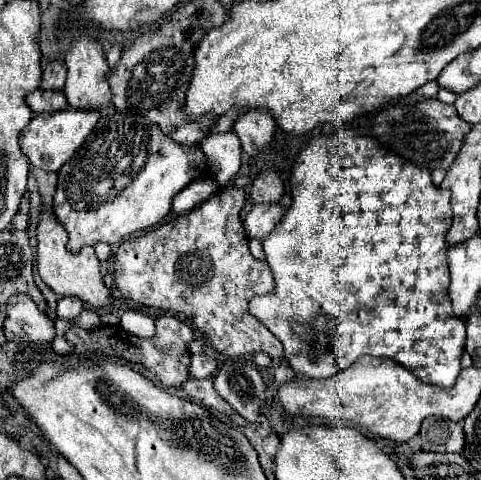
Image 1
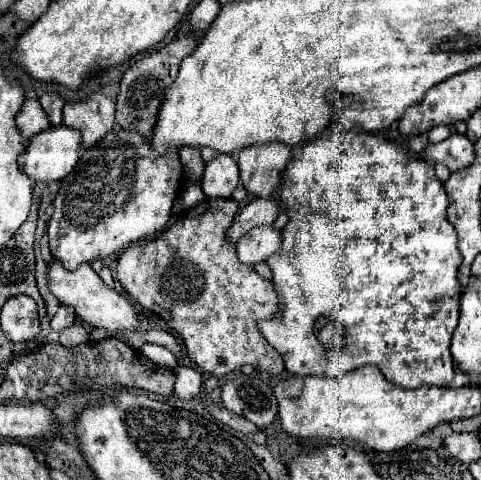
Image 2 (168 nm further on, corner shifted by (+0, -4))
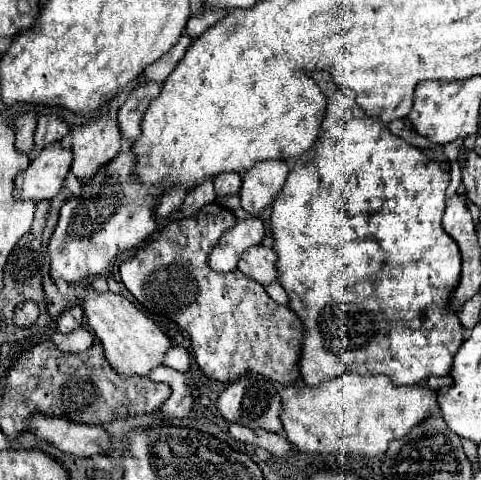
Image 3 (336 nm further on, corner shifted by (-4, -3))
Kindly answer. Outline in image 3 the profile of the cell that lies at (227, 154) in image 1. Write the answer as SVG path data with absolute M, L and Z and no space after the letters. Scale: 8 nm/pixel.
M222 173L220 177L214 177L214 189L218 197L234 195L240 191L240 175L238 173Z

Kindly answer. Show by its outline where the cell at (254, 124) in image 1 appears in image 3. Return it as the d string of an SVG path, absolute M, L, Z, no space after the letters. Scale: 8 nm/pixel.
M264 159L250 167L242 177L242 209L250 215L258 215L264 207L274 203L274 197L282 189L288 177L288 163L284 159Z

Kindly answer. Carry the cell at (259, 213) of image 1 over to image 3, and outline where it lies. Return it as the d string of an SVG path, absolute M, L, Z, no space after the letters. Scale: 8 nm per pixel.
M254 245L242 253L238 269L248 277L252 277L254 281L266 285L278 277L274 263L276 263L276 251L272 247Z

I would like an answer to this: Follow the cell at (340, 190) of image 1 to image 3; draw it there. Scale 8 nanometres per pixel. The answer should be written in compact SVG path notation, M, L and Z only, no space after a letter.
M316 71L312 73L312 79L318 83L318 87L328 99L320 135L306 153L302 153L292 161L286 185L272 203L272 217L270 217L270 227L274 233L274 251L278 255L276 259L278 281L282 285L290 285L286 287L288 307L302 319L304 325L304 343L298 359L300 375L310 387L336 375L342 375L346 371L356 371L364 375L384 373L394 381L394 385L418 385L426 381L430 375L448 375L452 369L452 357L458 351L458 345L462 345L464 341L464 327L460 323L460 317L450 307L452 293L458 287L462 275L460 251L456 241L442 229L442 213L446 209L446 187L450 175L442 171L436 161L428 159L422 151L418 151L418 147L406 143L402 137L392 135L390 129L382 125L382 121L378 121L378 117L370 117L364 109L360 109L358 103L350 97L350 93L332 79L332 75L328 75L326 71Z

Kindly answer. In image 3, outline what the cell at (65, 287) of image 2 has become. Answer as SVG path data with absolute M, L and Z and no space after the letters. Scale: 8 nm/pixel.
M80 287L82 307L88 317L88 325L100 339L108 363L122 375L148 375L154 367L162 365L162 357L172 345L162 329L140 309L136 309L124 295L104 291L98 293L92 287Z

